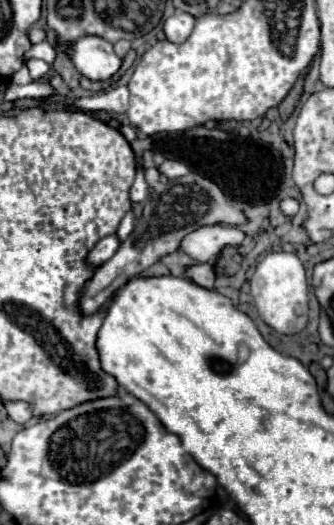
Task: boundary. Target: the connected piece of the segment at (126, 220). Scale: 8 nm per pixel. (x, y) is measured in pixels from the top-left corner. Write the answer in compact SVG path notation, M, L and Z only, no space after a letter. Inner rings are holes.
M129 211L129 213L121 219L121 225L119 225L119 229L117 229L117 237L119 237L121 241L127 239L127 235L129 235L131 229L133 229L133 223L135 223L135 217L133 217L133 213Z

